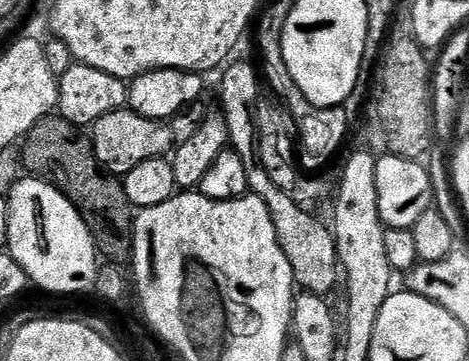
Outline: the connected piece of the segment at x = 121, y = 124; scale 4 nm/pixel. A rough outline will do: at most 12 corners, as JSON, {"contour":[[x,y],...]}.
{"contour":[[130,109],[90,128],[99,164],[120,177],[170,156],[170,122]]}

